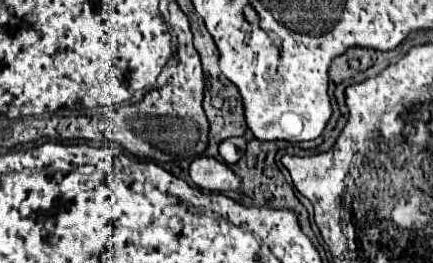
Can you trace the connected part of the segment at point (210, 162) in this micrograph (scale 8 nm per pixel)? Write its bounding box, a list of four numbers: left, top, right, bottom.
[189,156,241,190]

